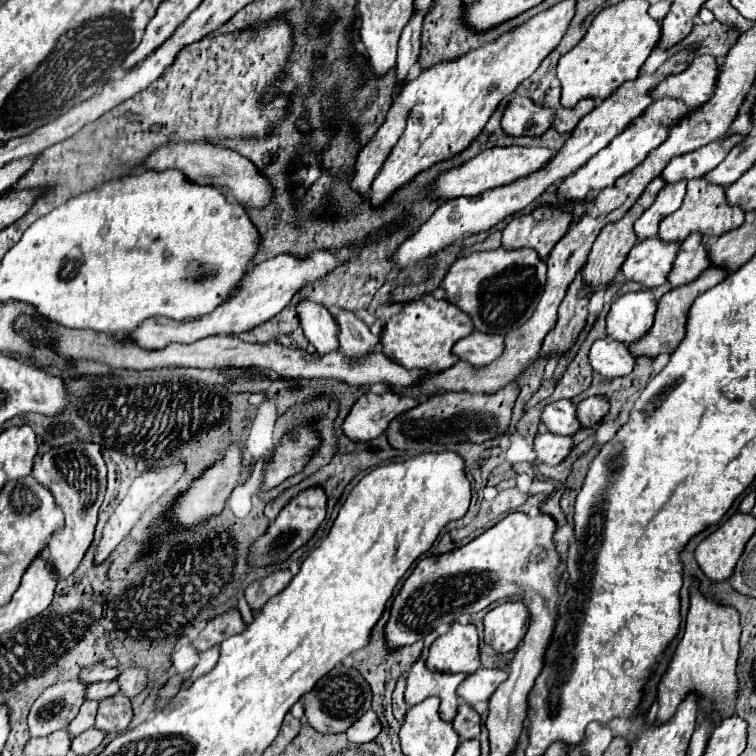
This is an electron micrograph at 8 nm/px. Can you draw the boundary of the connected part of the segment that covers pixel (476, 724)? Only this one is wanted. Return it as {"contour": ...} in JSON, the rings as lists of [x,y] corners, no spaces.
{"contour":[[[464,702],[458,706],[458,716],[454,718],[452,724],[460,740],[470,740],[480,736],[480,714]]]}

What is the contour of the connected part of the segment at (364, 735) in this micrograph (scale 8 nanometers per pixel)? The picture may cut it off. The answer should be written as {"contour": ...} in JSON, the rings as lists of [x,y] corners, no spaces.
{"contour":[[[368,710],[360,720],[356,720],[348,730],[346,736],[348,740],[352,740],[354,744],[366,744],[370,740],[374,740],[380,734],[380,722],[376,718],[376,714],[372,710]]]}

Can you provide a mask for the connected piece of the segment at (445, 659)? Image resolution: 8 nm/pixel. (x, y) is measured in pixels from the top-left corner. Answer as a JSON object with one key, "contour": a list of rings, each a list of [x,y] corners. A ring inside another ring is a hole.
{"contour":[[[454,622],[446,634],[432,642],[426,668],[432,672],[454,672],[454,668],[464,668],[464,674],[476,672],[480,668],[476,626]]]}

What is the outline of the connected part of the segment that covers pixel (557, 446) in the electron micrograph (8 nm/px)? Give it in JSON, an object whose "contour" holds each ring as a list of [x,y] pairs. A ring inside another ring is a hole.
{"contour":[[[542,432],[534,436],[534,452],[538,454],[538,460],[548,466],[560,464],[572,448],[570,436],[556,436],[550,432]]]}

